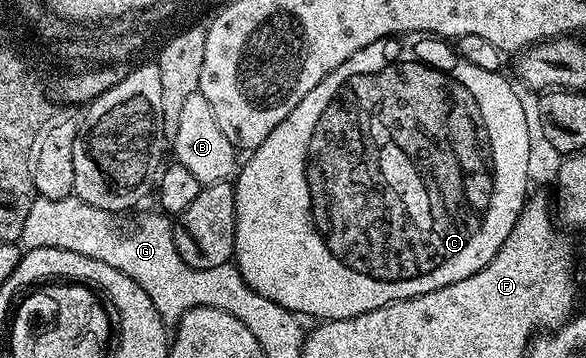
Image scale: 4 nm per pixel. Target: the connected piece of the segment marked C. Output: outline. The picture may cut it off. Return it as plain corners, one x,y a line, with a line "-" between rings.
386,38
351,54
339,70
331,70
331,74
263,138
260,146
248,153
249,161
240,165
232,181
235,190
233,260
251,290
302,317
317,316
318,321
342,320
355,314
367,314
367,310
379,310
379,306
396,300
451,286
491,262
507,234
511,234
530,191
529,116
524,102
513,89
512,79
509,81
501,72
471,66
471,62
445,44
448,43
441,38

